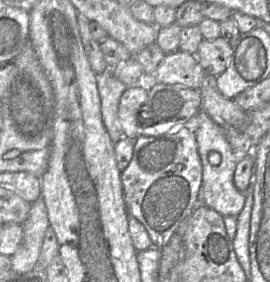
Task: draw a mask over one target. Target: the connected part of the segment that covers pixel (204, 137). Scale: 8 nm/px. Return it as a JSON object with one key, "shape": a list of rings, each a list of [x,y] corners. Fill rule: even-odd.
{"shape":[[[202,109],[185,125],[194,133],[198,154],[202,165],[202,183],[199,191],[199,204],[214,209],[222,216],[237,217],[245,203],[244,192],[239,191],[233,181],[234,172],[239,160],[223,133],[223,128],[217,125]]]}

